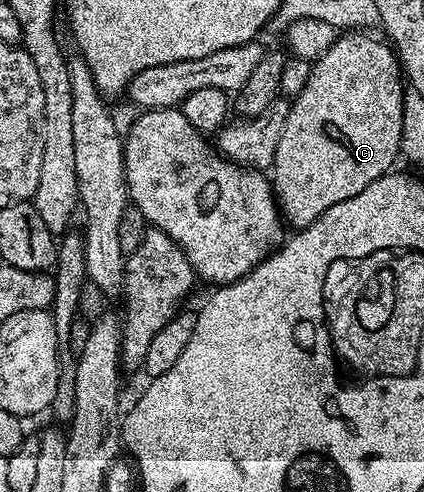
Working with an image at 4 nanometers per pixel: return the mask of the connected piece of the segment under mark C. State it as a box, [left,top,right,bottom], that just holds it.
[272,31,408,230]

